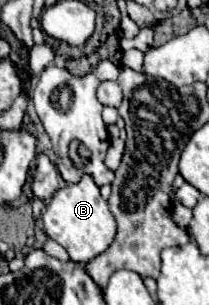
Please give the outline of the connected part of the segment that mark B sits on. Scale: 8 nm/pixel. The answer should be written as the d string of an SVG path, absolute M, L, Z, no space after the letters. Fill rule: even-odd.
M84 175L80 183L58 189L48 201L42 219L46 235L58 241L68 251L72 261L80 263L88 263L100 253L104 253L112 245L116 235L116 219L110 213L108 203L102 199L98 185L88 175Z

